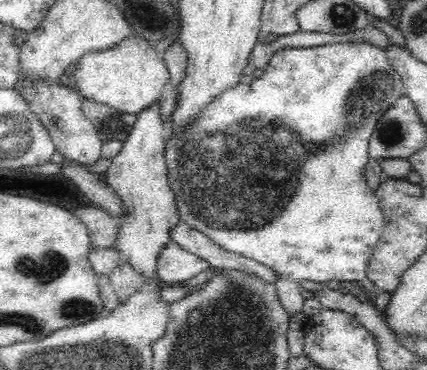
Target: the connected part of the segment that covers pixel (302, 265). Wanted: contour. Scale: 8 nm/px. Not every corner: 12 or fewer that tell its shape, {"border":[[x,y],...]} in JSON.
{"border":[[360,41],[282,47],[169,130],[190,227],[304,282],[357,281],[364,171],[406,93]]}

